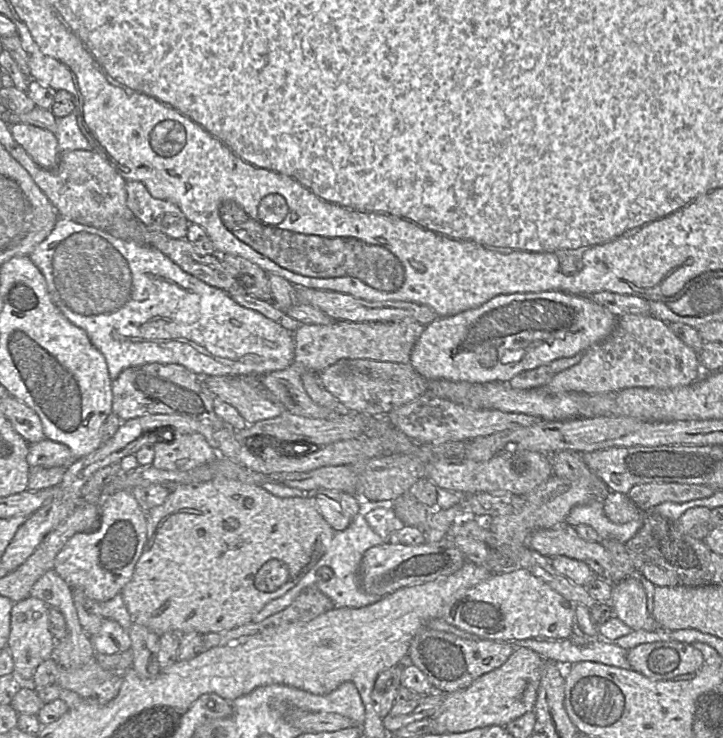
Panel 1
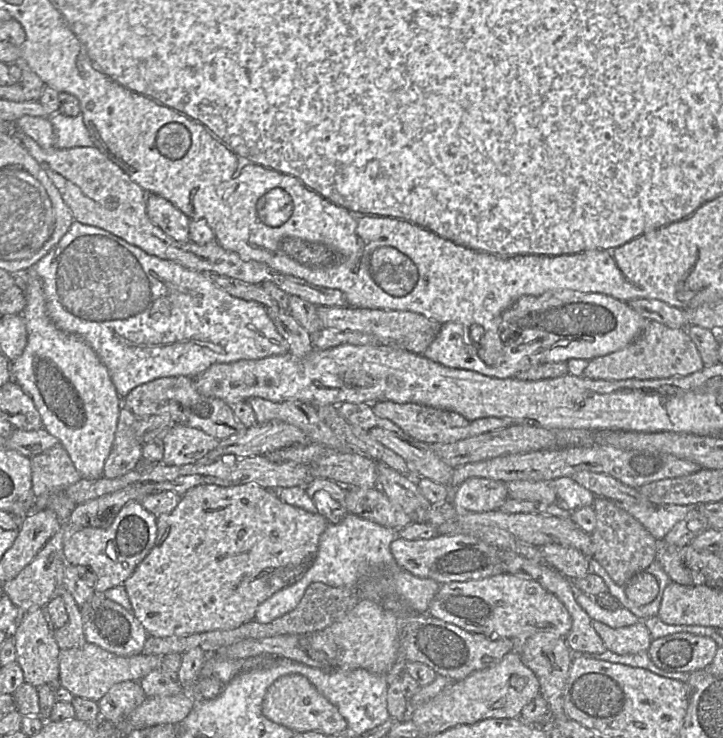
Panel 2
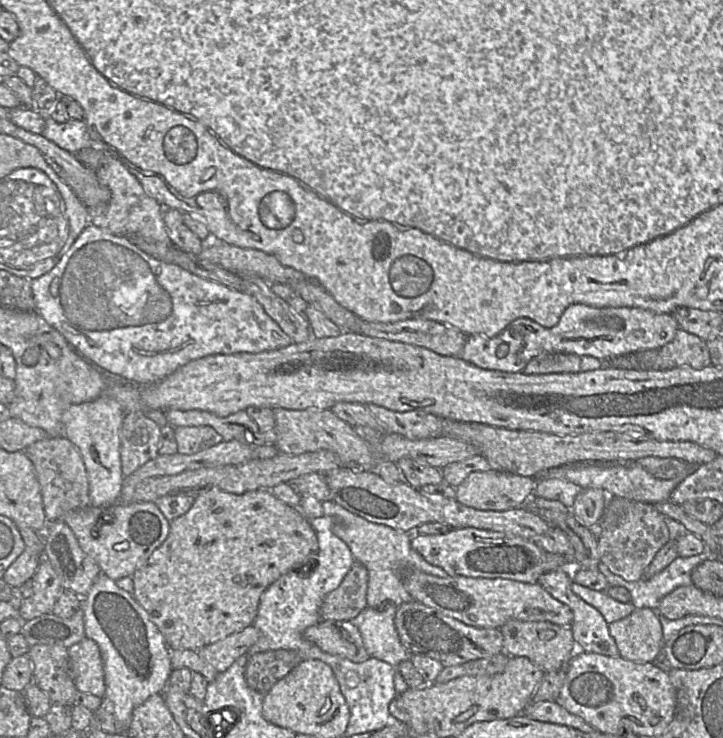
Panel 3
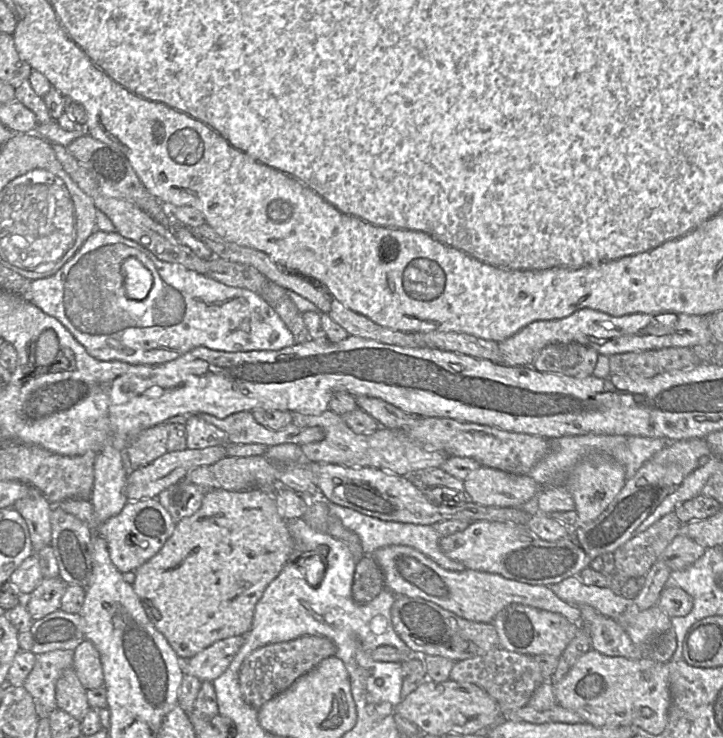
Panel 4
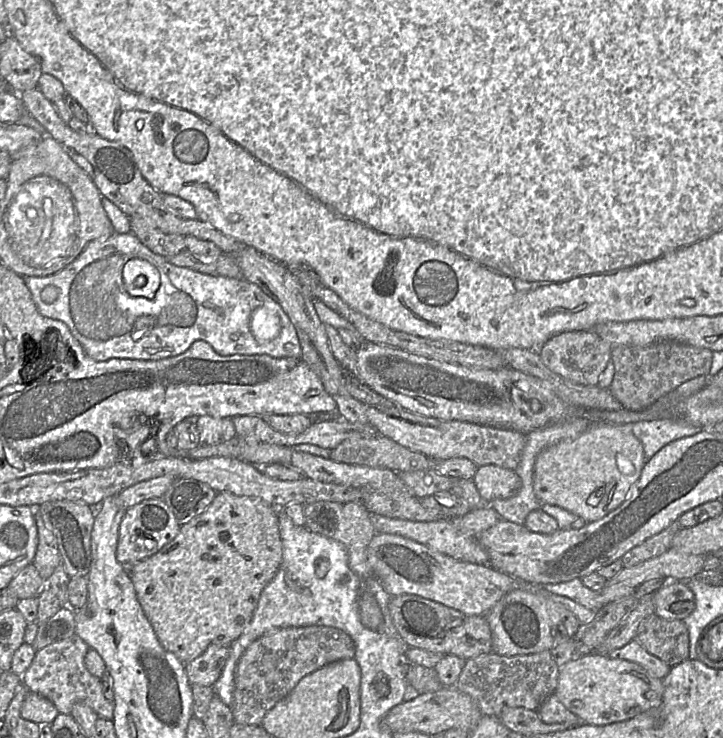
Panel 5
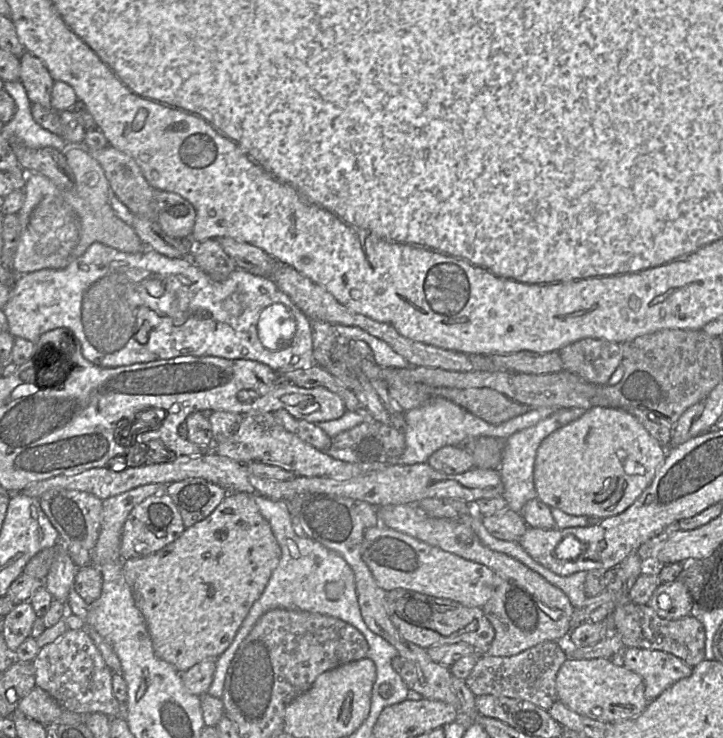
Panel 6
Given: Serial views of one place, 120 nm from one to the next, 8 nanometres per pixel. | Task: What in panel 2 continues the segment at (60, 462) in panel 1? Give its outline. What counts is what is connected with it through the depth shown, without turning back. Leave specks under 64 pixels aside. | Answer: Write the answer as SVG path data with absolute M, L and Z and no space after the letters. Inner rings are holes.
M43 427L32 431L15 428L7 441L8 448L28 458L33 458L58 444L61 442Z

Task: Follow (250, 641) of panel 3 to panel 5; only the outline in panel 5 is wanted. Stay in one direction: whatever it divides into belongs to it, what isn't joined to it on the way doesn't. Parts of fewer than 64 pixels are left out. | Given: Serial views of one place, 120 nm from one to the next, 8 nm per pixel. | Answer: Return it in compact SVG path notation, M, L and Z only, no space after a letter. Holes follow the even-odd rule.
M209 645L200 656L186 663L184 669L190 685L212 687L219 678L229 654L229 646Z

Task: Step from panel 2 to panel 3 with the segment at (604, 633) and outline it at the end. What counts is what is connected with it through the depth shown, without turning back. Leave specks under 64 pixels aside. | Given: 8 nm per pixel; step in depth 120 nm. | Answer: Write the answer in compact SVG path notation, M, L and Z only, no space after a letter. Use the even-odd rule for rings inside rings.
M635 609L622 620L609 624L620 657L637 663L654 662L662 653L663 629L658 610Z

